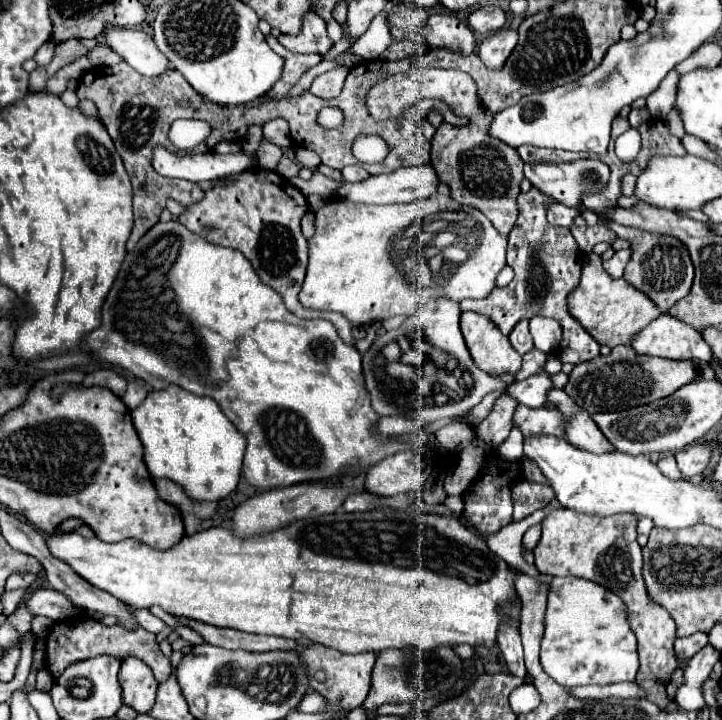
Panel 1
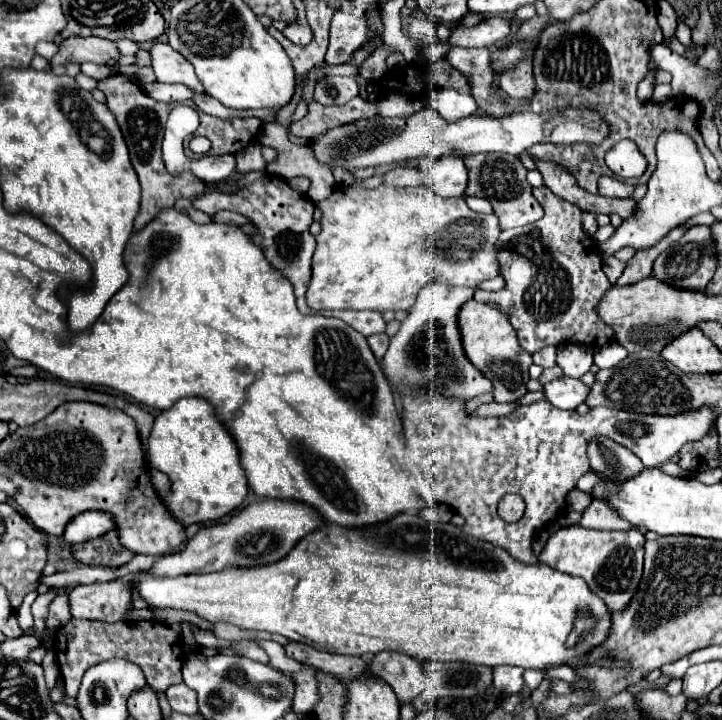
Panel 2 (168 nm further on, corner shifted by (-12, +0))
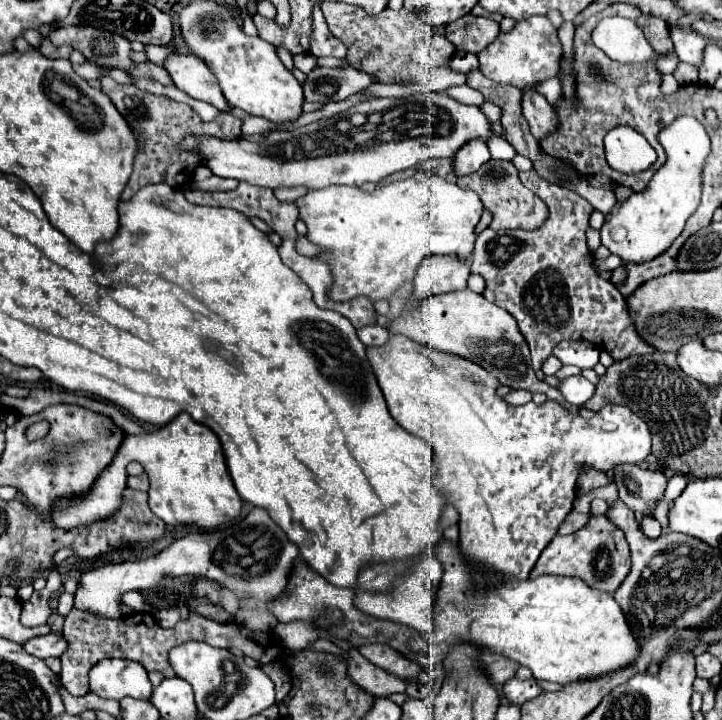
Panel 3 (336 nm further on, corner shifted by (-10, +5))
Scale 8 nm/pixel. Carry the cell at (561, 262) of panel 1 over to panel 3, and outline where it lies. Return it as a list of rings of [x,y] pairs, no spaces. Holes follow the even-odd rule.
[[[534,169],[530,171],[520,171],[520,181],[524,187],[534,191],[548,207],[550,207],[550,217],[546,223],[536,229],[536,231],[492,231],[484,229],[474,243],[472,251],[472,273],[478,273],[486,281],[484,297],[506,309],[518,323],[526,343],[530,345],[532,353],[532,369],[538,371],[546,357],[552,353],[552,349],[562,341],[562,339],[586,339],[594,345],[598,345],[602,351],[608,351],[610,355],[616,355],[614,361],[628,359],[632,355],[646,355],[646,353],[656,353],[658,349],[650,347],[638,333],[636,327],[630,319],[628,313],[628,303],[622,297],[622,293],[610,283],[600,279],[596,269],[592,267],[592,253],[588,251],[586,245],[586,229],[588,229],[588,219],[594,211],[594,207],[576,195],[570,189],[558,187],[546,179],[542,179]]]

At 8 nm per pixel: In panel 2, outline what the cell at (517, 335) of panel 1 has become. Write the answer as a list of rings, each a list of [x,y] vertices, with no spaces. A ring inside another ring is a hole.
[[[548,346],[548,348],[542,348],[540,352],[534,352],[534,364],[542,366],[542,368],[554,366],[556,364],[556,348]]]

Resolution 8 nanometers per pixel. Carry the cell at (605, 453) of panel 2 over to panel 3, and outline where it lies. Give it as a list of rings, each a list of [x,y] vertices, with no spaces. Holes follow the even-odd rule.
[[[620,465],[614,469],[614,481],[620,491],[620,499],[642,515],[652,515],[658,501],[664,497],[666,475],[662,471],[648,471],[636,465]]]

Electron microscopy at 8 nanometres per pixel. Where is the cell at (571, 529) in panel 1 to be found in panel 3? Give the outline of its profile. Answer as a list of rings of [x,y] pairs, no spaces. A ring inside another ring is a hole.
[[[590,517],[588,523],[572,533],[572,535],[556,535],[550,541],[550,547],[546,547],[536,561],[530,577],[538,575],[562,575],[562,577],[578,577],[586,581],[590,587],[612,593],[620,587],[626,573],[630,571],[630,549],[624,537],[624,531],[618,529],[614,523],[610,523],[604,517]]]

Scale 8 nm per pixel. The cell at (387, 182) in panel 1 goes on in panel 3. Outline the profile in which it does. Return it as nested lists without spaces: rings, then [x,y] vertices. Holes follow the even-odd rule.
[[[472,139],[472,143],[466,143],[466,147],[462,147],[456,155],[454,155],[454,175],[456,177],[464,177],[464,175],[472,175],[474,171],[478,171],[478,167],[482,167],[482,163],[486,163],[490,159],[488,153],[488,145],[482,139]]]

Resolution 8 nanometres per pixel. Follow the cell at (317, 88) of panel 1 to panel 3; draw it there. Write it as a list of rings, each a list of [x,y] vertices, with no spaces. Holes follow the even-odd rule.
[[[316,67],[306,75],[304,95],[306,101],[344,101],[350,95],[366,89],[370,83],[374,83],[374,79],[354,67]]]

